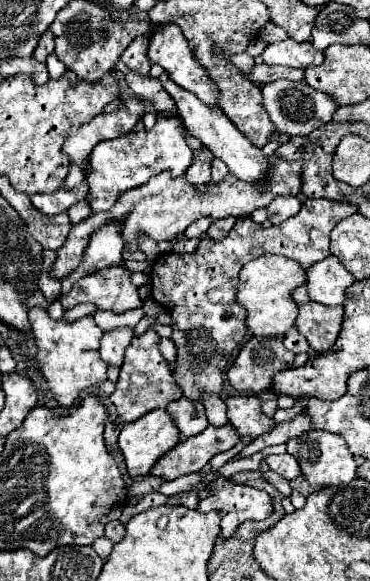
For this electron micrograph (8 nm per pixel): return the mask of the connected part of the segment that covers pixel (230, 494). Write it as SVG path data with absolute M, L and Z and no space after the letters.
M226 477L216 479L212 493L212 497L200 501L198 511L218 511L222 515L222 539L230 539L236 527L246 519L262 521L272 513L272 499L266 491L248 485L232 485Z

